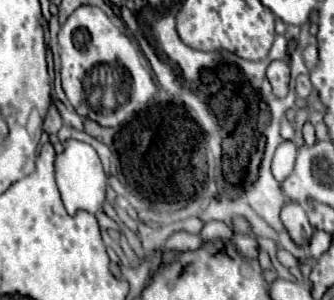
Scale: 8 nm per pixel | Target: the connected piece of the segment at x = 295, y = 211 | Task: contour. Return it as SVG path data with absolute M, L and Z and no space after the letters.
M287 201L283 211L281 211L281 221L283 221L287 233L291 235L291 239L295 241L295 245L307 249L309 247L309 237L313 235L313 227L307 221L305 209L299 203Z

